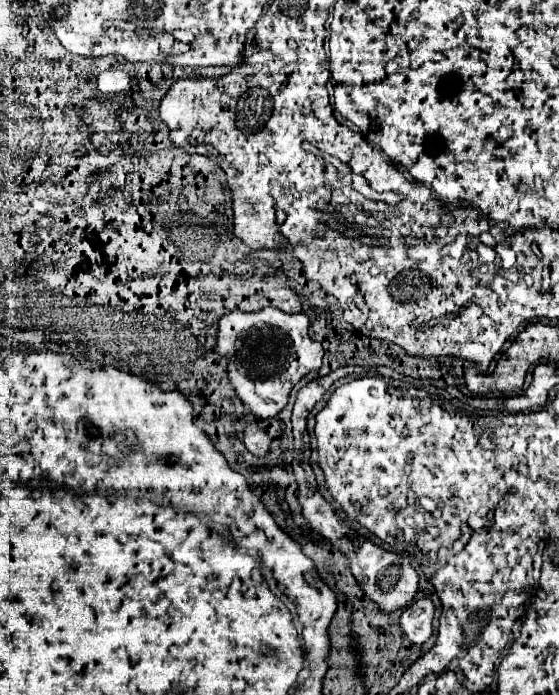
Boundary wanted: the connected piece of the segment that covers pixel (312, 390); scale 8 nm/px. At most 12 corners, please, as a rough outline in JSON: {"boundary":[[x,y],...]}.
{"boundary":[[312,380],[296,398],[294,436],[308,440],[306,420],[326,394],[328,382]]}

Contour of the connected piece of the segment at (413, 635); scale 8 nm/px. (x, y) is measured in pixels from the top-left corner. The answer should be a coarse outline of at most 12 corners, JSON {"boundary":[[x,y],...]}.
{"boundary":[[422,598],[404,610],[400,624],[420,646],[432,636],[434,604]]}

